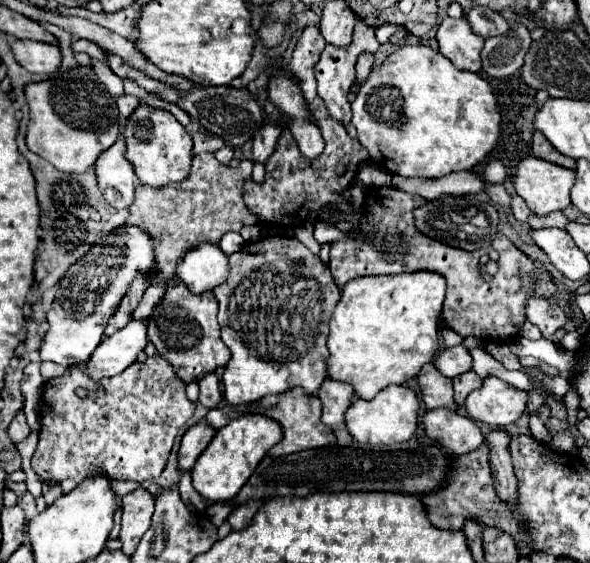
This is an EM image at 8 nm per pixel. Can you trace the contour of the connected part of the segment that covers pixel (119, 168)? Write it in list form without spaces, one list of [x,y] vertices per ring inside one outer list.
[[[121,134],[117,142],[105,150],[97,160],[97,180],[103,198],[117,210],[127,210],[133,204],[133,192],[137,186],[137,176],[133,164],[125,158],[125,136]]]

